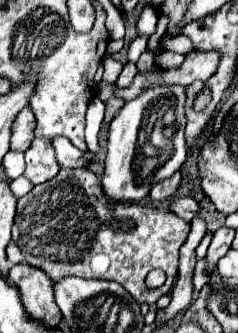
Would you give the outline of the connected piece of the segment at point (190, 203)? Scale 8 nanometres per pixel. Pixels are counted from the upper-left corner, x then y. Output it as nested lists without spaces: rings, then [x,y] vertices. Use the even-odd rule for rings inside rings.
[[[186,196],[186,198],[174,198],[174,200],[170,200],[170,210],[176,216],[180,216],[182,220],[190,222],[194,216],[198,216],[200,204],[194,202],[194,198],[190,198],[190,196]]]

